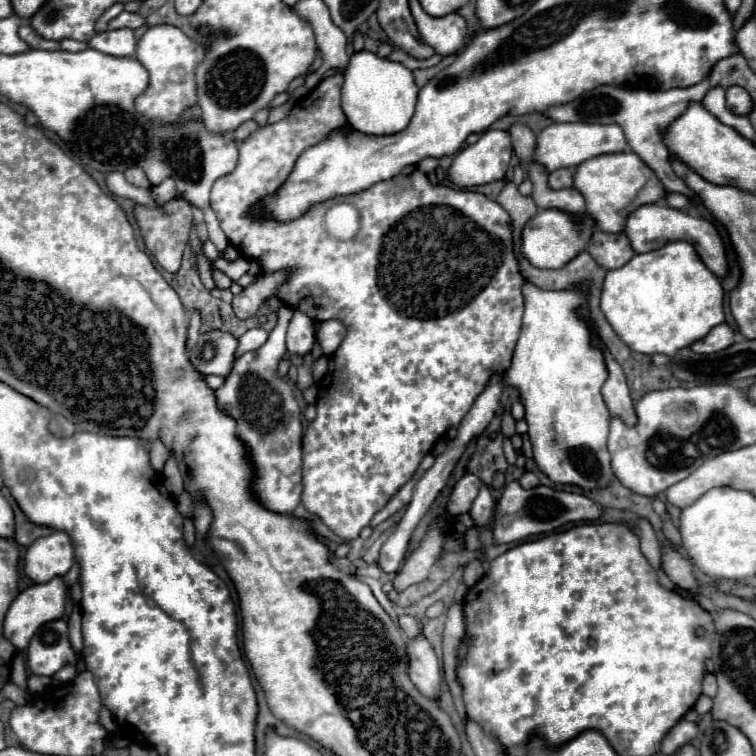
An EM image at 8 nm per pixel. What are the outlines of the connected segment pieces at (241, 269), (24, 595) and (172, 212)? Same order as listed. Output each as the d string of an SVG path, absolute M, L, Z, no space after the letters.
M220 256L218 260L214 260L214 262L212 262L212 268L222 270L226 276L230 276L230 278L236 282L242 274L246 274L246 272L248 272L250 262L248 262L246 258L238 258L238 260L230 262L230 260L226 260L224 256Z
M62 578L58 580L50 580L46 584L32 584L28 586L24 592L20 592L16 596L16 600L12 602L6 620L4 620L4 636L6 640L10 640L18 650L24 650L28 646L28 642L32 640L34 632L50 622L50 620L58 620L64 616L64 608L66 608L66 594L68 594L68 586Z
M174 198L168 204L164 204L164 208L146 208L146 206L136 206L134 208L138 226L142 230L146 248L150 250L150 254L158 260L158 264L166 270L166 272L178 272L180 270L180 262L182 262L182 252L188 244L188 232L192 228L192 206L182 200L182 198Z

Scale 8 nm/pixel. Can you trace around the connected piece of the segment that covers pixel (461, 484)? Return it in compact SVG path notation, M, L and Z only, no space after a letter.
M466 472L458 482L456 486L452 488L452 494L450 494L450 500L448 500L448 512L452 516L460 516L464 512L470 510L472 506L472 500L476 498L478 494L478 488L480 488L482 480L470 472Z

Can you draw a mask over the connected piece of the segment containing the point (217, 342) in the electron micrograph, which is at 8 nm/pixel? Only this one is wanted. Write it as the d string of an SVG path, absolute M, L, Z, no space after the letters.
M212 330L200 334L196 346L190 350L190 360L194 368L202 374L228 376L232 372L236 360L238 338L230 332Z

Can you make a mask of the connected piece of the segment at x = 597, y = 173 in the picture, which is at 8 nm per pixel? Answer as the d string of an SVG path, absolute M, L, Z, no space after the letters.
M618 152L618 154L602 154L582 162L576 168L574 188L582 192L586 200L586 214L594 220L598 230L604 232L622 232L626 228L626 216L644 204L654 204L666 198L666 188L658 184L658 176L634 152Z

